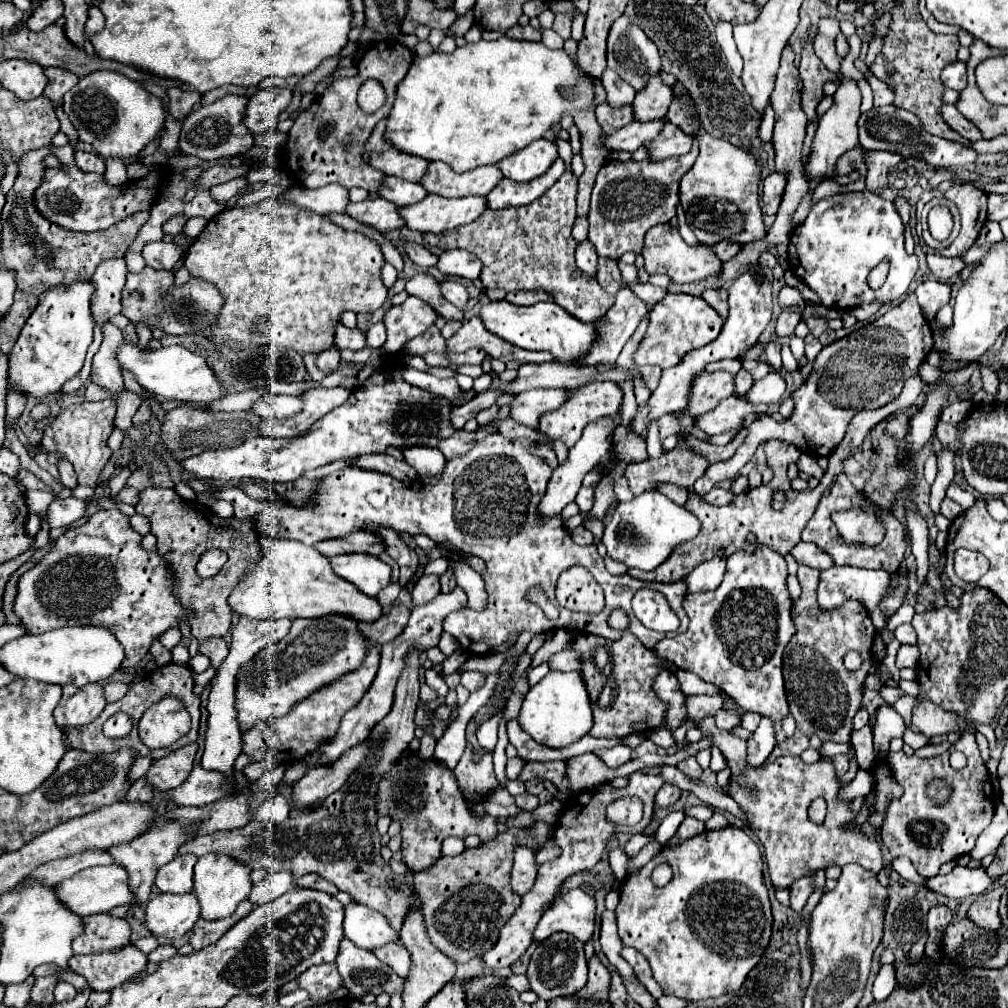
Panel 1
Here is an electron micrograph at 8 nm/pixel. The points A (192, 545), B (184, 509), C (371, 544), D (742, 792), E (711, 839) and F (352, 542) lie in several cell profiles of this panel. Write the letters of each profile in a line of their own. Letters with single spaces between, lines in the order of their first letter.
A B
C F
D
E

